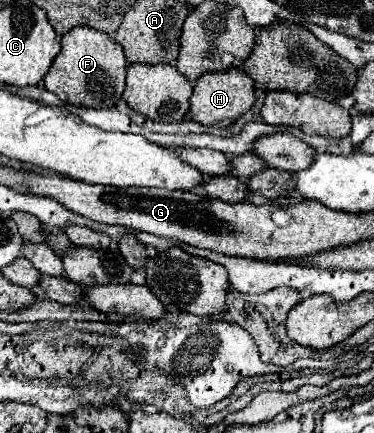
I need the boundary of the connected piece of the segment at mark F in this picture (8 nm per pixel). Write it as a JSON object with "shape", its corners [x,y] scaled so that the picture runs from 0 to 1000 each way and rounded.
{"shape":[[[203,60],[166,83],[166,115],[150,129],[134,166],[118,180],[118,203],[150,217],[166,236],[209,249],[305,249],[332,212],[342,139],[289,79],[230,60]]]}

